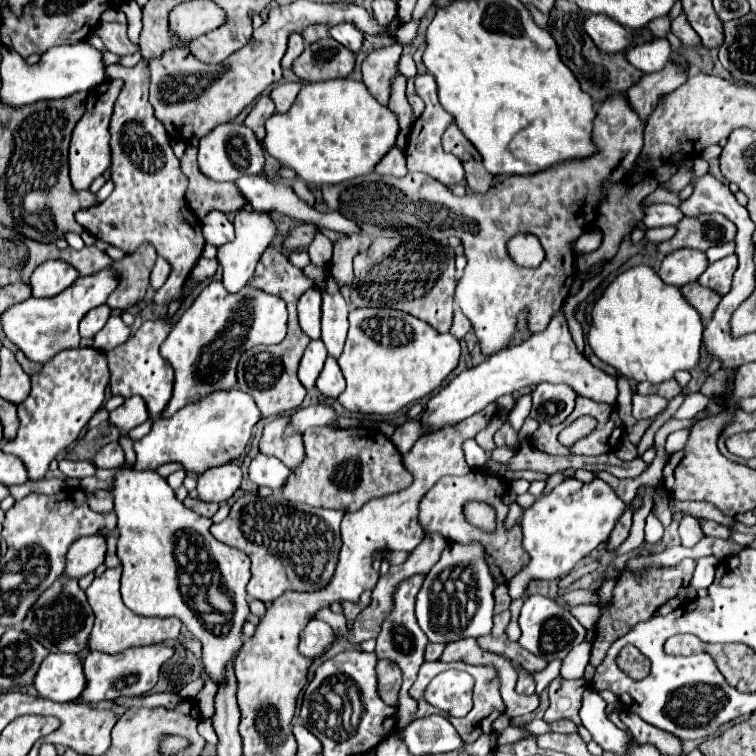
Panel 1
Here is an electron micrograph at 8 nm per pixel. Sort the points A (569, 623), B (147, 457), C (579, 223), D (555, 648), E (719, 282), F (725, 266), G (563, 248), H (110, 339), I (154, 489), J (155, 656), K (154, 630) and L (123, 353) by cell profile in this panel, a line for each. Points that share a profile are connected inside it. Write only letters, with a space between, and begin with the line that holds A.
A D
B
C G
E F
H
I
J
K
L

